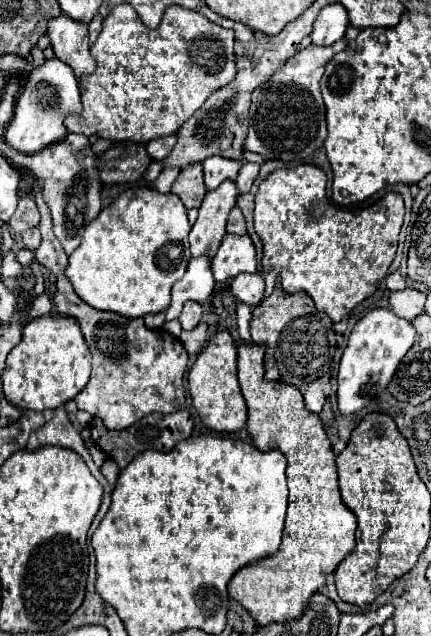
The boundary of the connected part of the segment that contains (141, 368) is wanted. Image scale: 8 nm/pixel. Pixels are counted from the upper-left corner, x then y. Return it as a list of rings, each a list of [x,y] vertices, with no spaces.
[[[37,195],[35,201],[41,211],[39,229],[43,235],[41,247],[35,251],[35,257],[53,275],[57,275],[57,293],[53,297],[55,307],[61,315],[71,315],[79,321],[83,337],[91,351],[91,379],[77,395],[77,407],[91,413],[93,417],[99,417],[109,429],[125,429],[149,413],[177,413],[185,405],[183,375],[189,359],[181,341],[165,329],[147,329],[141,317],[129,319],[119,313],[99,311],[83,303],[73,291],[71,283],[61,275],[67,263],[67,253],[51,231],[49,209],[45,207],[41,195]]]

